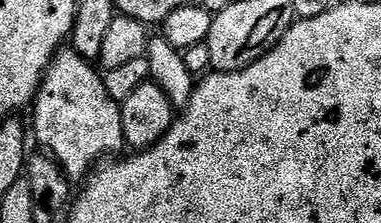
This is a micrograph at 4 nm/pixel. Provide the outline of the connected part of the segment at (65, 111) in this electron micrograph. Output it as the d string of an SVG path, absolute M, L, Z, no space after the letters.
M62 50L53 57L31 106L32 112L32 135L37 135L38 142L45 147L42 149L60 164L70 181L84 181L99 162L126 147L119 101L107 94L104 75L78 52Z

